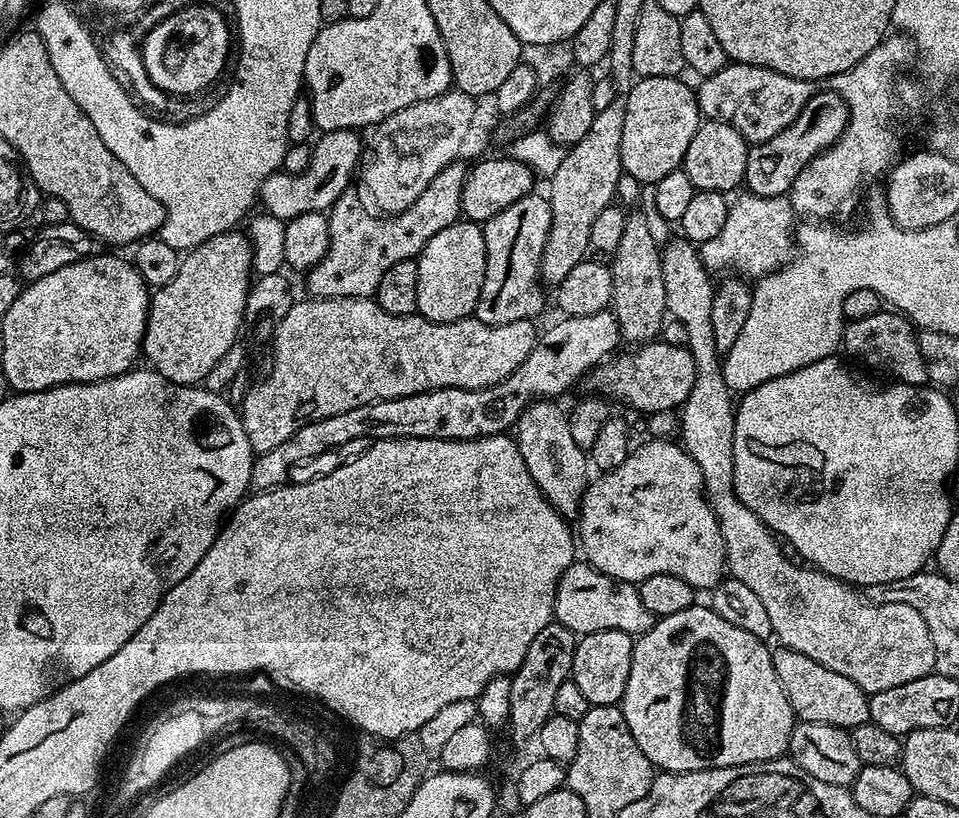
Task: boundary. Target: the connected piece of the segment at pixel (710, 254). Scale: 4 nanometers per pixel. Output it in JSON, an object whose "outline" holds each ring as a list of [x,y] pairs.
{"outline":[[[747,190],[738,195],[740,196],[736,200],[734,198],[729,203],[726,223],[722,226],[718,238],[712,238],[710,242],[699,245],[700,256],[705,267],[711,271],[732,268],[728,270],[740,273],[748,278],[761,278],[787,264],[795,255],[796,215],[793,210],[792,200],[787,195],[762,196],[755,195]]]}

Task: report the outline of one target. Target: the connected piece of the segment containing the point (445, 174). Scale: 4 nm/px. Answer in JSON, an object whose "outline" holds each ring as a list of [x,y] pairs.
{"outline":[[[460,162],[446,166],[417,201],[404,212],[395,214],[371,216],[364,212],[362,205],[356,204],[355,191],[343,192],[327,213],[330,246],[326,258],[306,273],[308,288],[312,291],[309,293],[321,300],[347,296],[375,297],[378,282],[382,282],[382,274],[386,274],[390,266],[416,260],[426,242],[430,242],[438,230],[446,230],[446,226],[461,219],[462,190],[466,179],[466,168],[463,167],[465,165]]]}

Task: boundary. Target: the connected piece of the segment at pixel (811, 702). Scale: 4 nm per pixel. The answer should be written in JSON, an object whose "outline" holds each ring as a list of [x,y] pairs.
{"outline":[[[783,646],[772,648],[774,674],[778,674],[778,682],[786,694],[792,707],[792,715],[797,721],[818,722],[839,728],[853,729],[860,724],[869,723],[868,697],[850,678],[837,674],[835,670],[826,670],[814,658],[806,658],[806,654],[798,654],[798,650],[790,650]]]}

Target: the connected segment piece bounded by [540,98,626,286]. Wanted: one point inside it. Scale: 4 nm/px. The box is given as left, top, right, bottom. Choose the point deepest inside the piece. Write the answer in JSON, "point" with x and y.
{"point":[585,183]}

